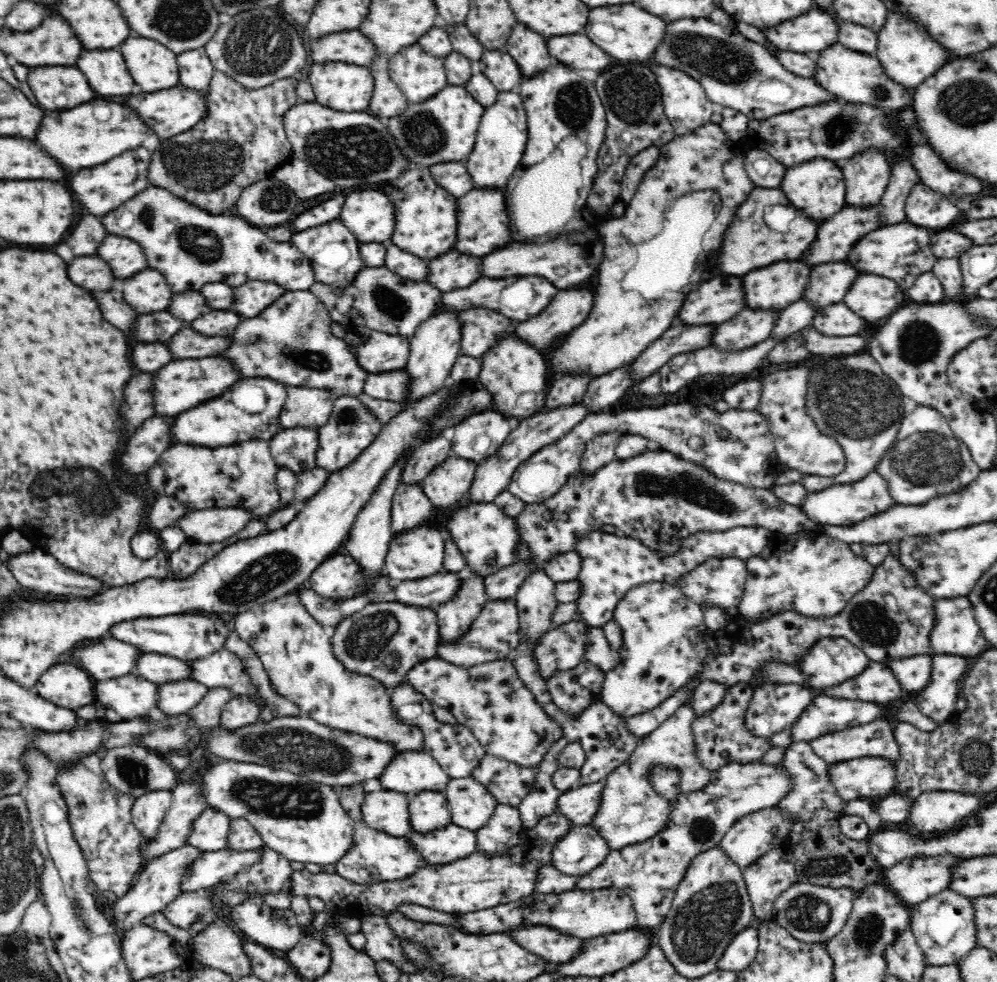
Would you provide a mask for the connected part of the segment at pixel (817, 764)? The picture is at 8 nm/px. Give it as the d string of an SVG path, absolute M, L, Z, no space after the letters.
M795 742L785 748L781 761L774 764L774 767L778 767L780 771L785 771L788 774L790 783L792 783L788 794L784 794L784 798L774 806L782 813L784 819L792 821L796 827L801 827L815 815L818 809L827 808L831 811L839 811L846 806L828 779L828 766L829 764L813 751L810 743Z

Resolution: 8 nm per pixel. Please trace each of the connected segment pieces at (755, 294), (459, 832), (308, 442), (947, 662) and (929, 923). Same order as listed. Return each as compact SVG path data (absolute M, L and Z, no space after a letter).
M776 261L766 266L758 268L754 272L748 272L744 276L744 298L746 298L745 308L780 312L783 308L790 306L796 300L802 298L802 292L808 286L808 276L810 276L810 266L802 261Z
M452 822L430 832L413 830L404 839L422 856L426 867L450 864L477 852L476 833Z
M281 428L269 441L269 446L272 459L278 468L292 469L298 475L317 467L315 454L319 437L316 429Z
M933 656L932 672L928 684L920 690L915 703L922 715L936 722L936 726L949 721L958 714L953 704L964 674L968 672L968 660L960 656Z
M947 889L909 909L910 930L922 949L922 955L924 955L927 965L958 965L971 950L977 947L974 909L972 909L970 900L972 898Z

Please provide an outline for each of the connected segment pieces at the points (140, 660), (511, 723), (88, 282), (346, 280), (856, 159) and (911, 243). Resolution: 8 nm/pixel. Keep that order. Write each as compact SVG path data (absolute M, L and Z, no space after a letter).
M140 652L134 660L134 673L153 683L172 682L172 680L190 679L186 661L158 653Z
M432 657L416 664L407 673L405 682L422 693L432 706L448 709L454 715L455 722L468 727L473 732L486 754L509 760L520 766L537 768L551 744L554 744L562 734L558 723L546 715L534 693L522 682L513 665L512 657L473 667L461 668L460 665Z
M82 256L74 258L68 264L68 276L74 284L80 284L88 290L108 290L112 288L114 276L110 266L94 256Z
M338 219L314 228L304 229L302 232L295 231L291 236L291 241L304 256L308 257L312 272L318 282L332 286L348 286L356 278L360 268L365 267L360 257L360 242Z
M876 149L856 153L840 163L846 202L860 208L880 204L880 198L891 180L892 163Z
M907 220L903 223L888 225L886 228L878 227L866 236L862 236L856 246L852 246L850 254L846 256L856 268L858 274L878 274L886 276L898 283L900 289L907 290L914 284L915 278L923 272L933 270L934 263L937 261L934 253L930 250L932 232L929 229L915 225Z

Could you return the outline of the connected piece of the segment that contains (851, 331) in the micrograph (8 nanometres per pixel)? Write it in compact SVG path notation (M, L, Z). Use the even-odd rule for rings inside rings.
M842 302L819 310L812 324L820 334L828 337L854 336L866 330L866 322Z

